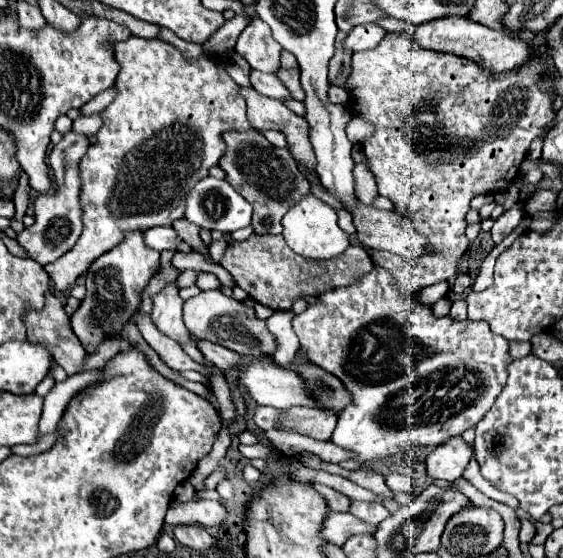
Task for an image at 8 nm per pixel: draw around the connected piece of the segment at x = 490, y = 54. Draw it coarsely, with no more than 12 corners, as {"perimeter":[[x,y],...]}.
{"perimeter":[[467,16],[409,30],[423,48],[491,72],[521,66],[531,48]]}

